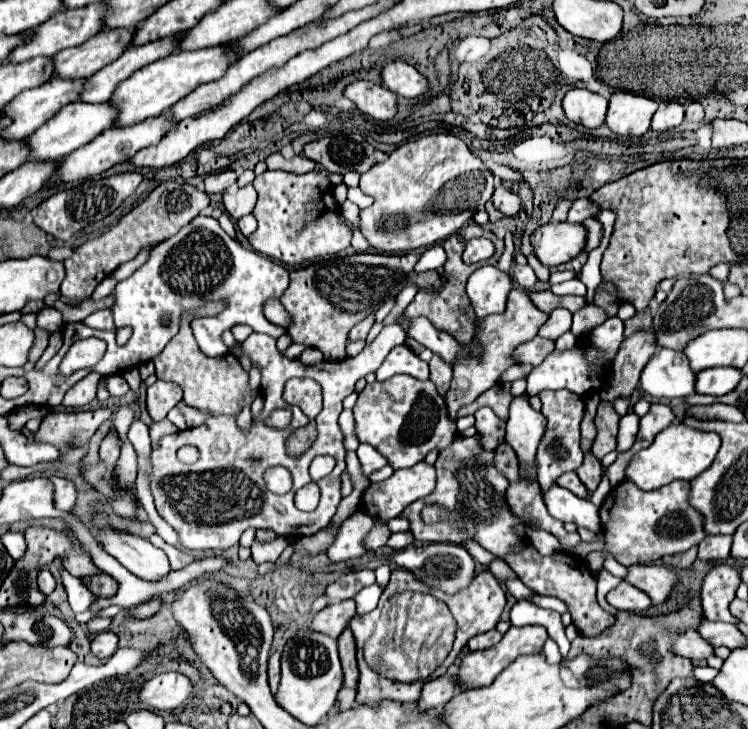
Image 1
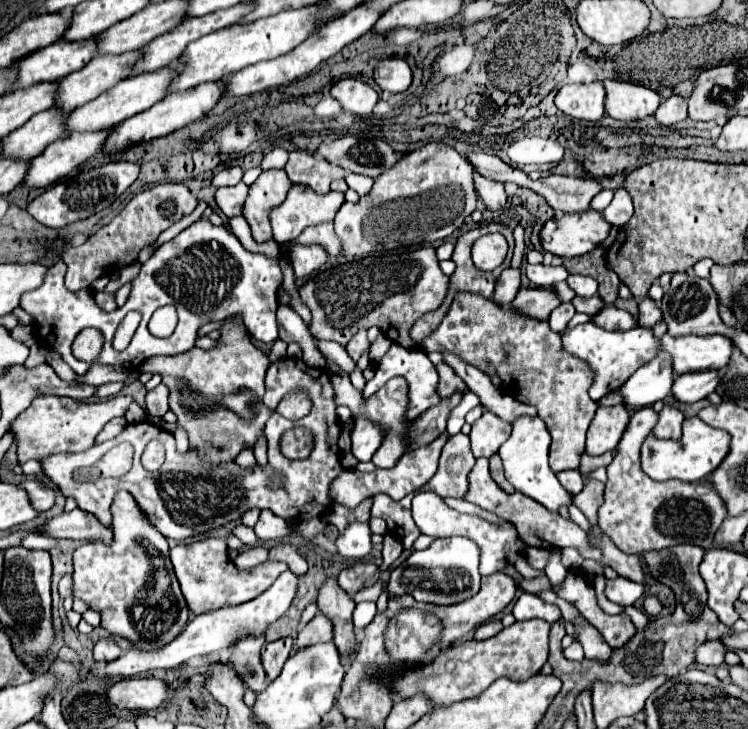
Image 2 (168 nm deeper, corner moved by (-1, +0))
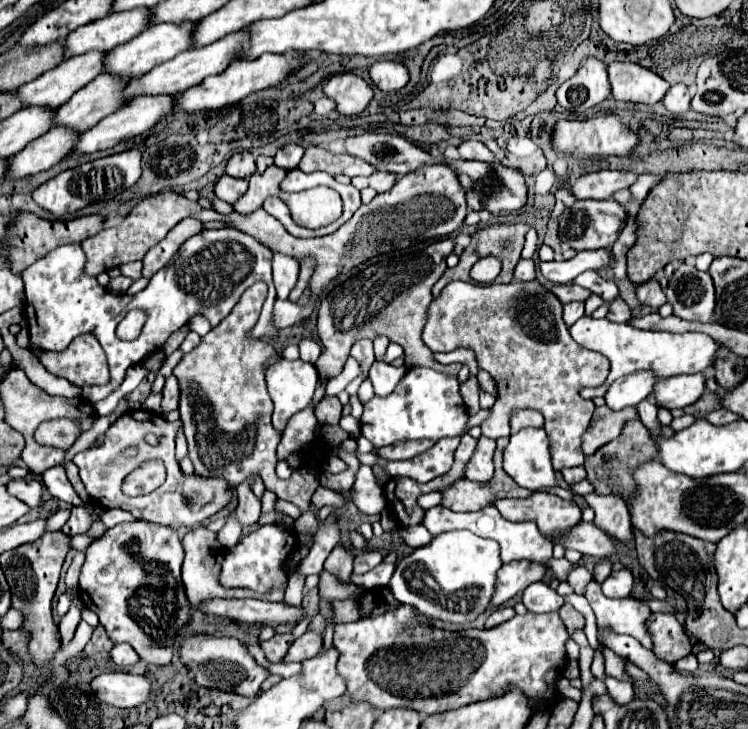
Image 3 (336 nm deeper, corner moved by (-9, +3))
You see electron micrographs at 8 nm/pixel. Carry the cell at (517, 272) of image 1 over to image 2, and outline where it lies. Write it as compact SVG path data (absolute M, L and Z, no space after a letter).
M526 265L526 277L536 287L552 287L556 281L564 281L568 277L568 271L560 267L548 267L548 265Z

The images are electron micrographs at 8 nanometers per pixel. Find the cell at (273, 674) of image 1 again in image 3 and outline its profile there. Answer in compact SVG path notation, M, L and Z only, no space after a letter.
M276 634L274 638L262 642L262 650L266 652L266 660L270 660L270 662L282 662L282 658L288 652L288 648L290 648L292 642L294 642L292 634Z

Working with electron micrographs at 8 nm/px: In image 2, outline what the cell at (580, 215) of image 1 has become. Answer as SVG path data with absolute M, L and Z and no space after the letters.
M600 191L592 201L590 201L590 209L594 211L604 211L612 201L612 191Z

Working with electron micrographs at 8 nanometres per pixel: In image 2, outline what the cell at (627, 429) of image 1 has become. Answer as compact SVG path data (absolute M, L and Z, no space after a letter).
M652 407L638 409L616 447L614 461L608 465L608 481L604 491L604 505L598 511L600 529L614 541L614 545L628 555L642 555L646 551L660 551L682 543L710 549L714 533L726 517L726 507L706 479L702 483L682 481L652 481L640 469L640 447L656 425L658 413Z

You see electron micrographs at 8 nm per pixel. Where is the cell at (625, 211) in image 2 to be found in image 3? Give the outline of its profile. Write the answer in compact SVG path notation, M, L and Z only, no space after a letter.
M642 174L642 176L636 180L636 184L630 188L632 196L636 196L636 198L634 198L634 202L632 202L630 206L626 206L628 214L636 214L636 212L638 212L640 204L644 202L646 194L652 190L652 186L654 186L656 182L658 182L658 176L652 176L652 174Z

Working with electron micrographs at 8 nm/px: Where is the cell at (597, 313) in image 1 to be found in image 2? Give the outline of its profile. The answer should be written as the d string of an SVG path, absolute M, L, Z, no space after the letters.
M606 305L602 311L598 311L598 315L592 315L592 323L600 325L602 329L608 329L608 331L616 331L616 329L626 331L626 329L632 329L638 325L630 313L618 309L614 305L610 305L610 307Z

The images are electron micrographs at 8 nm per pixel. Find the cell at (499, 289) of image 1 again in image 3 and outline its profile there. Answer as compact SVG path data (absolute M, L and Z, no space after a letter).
M520 258L520 262L516 264L516 270L514 270L514 280L534 280L536 278L536 264L534 260L524 260Z

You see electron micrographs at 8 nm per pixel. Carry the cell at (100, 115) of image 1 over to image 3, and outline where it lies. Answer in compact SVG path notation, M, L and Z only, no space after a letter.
M238 30L238 32L230 34L230 36L224 36L222 40L216 40L214 44L208 44L206 48L192 48L192 50L186 50L186 52L180 52L172 60L152 68L150 72L140 76L138 80L130 82L128 92L132 92L134 96L142 96L142 94L178 94L178 92L184 92L184 90L188 90L192 86L198 86L208 76L222 74L232 64L230 52L238 52L238 48L242 48L242 44L246 44L246 32Z

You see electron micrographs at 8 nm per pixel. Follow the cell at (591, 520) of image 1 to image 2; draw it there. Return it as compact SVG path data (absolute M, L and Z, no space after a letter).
M522 417L516 419L512 423L512 435L510 439L500 447L498 455L502 457L504 463L504 473L506 479L524 495L532 497L534 501L542 503L548 511L558 511L560 507L570 507L572 495L560 485L558 477L552 473L550 465L548 465L548 445L550 445L550 433L546 429L546 425L542 423L542 419L536 417Z

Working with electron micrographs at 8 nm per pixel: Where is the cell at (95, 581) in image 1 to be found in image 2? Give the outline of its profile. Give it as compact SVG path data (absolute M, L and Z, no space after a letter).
M118 491L112 501L112 529L112 545L106 547L102 543L84 543L74 551L74 597L84 599L90 609L100 611L100 625L108 629L112 635L130 639L134 647L140 649L160 649L184 629L190 617L190 609L186 607L186 599L172 571L172 563L168 557L168 541L158 529L154 529L146 515L142 515L142 509L126 491Z

